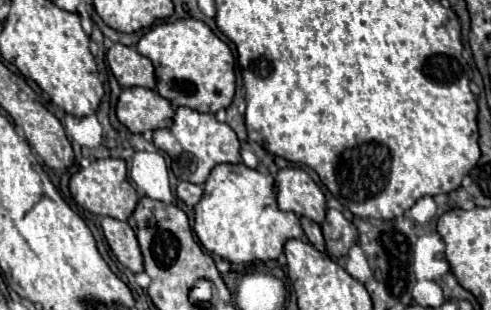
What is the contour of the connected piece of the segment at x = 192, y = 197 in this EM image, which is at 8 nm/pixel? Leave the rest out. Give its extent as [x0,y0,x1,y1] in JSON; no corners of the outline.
[176,182,204,206]

